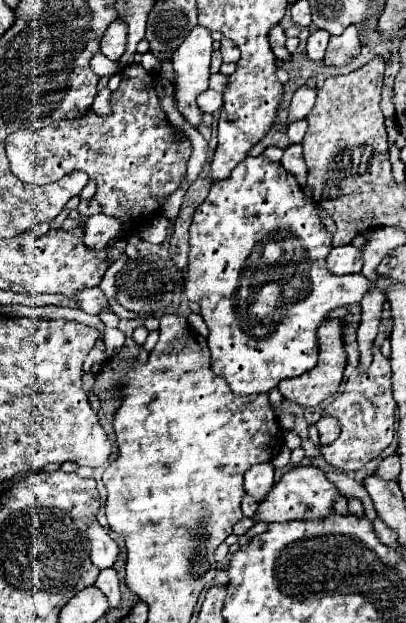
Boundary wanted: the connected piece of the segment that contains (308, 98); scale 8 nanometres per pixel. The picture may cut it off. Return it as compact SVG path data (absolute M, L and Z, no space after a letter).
M306 85L301 86L293 99L291 99L291 107L289 107L289 123L305 119L307 113L313 109L313 101L316 101L317 89L307 89Z

